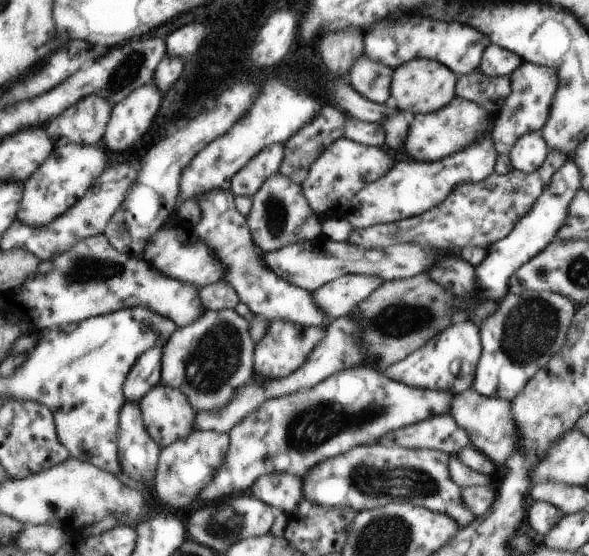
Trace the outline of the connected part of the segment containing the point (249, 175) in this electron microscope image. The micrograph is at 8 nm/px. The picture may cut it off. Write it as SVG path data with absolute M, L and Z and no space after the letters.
M272 144L261 150L233 176L229 188L233 196L251 198L271 177L271 174L277 172L277 166L279 166L279 162L283 162L283 158L282 144Z

